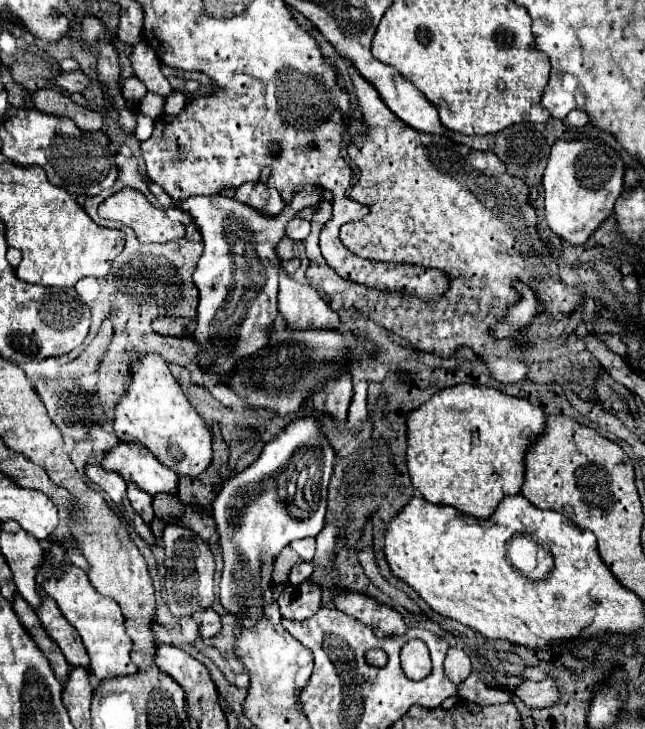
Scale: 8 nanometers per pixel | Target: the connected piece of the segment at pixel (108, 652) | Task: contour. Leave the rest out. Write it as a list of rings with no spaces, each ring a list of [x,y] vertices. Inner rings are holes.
[[[70,565],[68,569],[54,567],[52,575],[48,575],[46,581],[42,583],[42,589],[56,601],[56,605],[60,605],[64,617],[68,617],[68,623],[72,623],[78,629],[82,643],[90,655],[90,669],[100,681],[108,677],[136,673],[136,665],[130,659],[132,641],[124,631],[124,615],[112,599],[100,595],[92,587],[92,583],[86,577],[86,571],[74,565]]]

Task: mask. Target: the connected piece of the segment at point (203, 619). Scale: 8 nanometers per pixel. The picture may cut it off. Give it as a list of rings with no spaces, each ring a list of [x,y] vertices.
[[[202,609],[200,613],[194,613],[192,615],[194,621],[198,623],[200,627],[200,637],[202,639],[212,639],[220,633],[222,629],[222,623],[220,623],[220,615],[214,611],[214,609]]]

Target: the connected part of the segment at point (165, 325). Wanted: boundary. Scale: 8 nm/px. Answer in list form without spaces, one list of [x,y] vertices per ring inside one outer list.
[[[158,317],[152,323],[154,331],[160,335],[170,335],[170,337],[188,337],[194,331],[194,321],[192,319],[172,319],[172,317]]]

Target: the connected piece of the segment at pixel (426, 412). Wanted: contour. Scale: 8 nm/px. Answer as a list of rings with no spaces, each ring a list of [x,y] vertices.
[[[454,385],[434,393],[420,409],[408,415],[408,453],[406,463],[412,485],[420,495],[434,505],[450,505],[476,519],[488,519],[498,503],[508,495],[522,493],[524,483],[524,455],[544,433],[548,415],[526,399],[510,397],[492,387]]]

